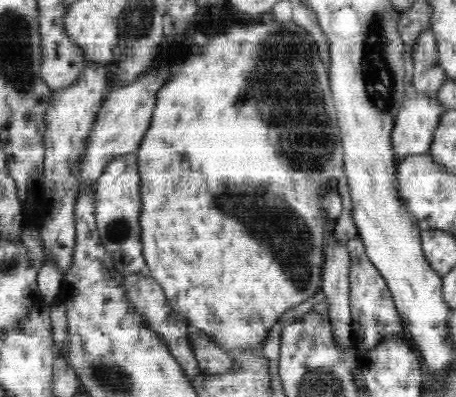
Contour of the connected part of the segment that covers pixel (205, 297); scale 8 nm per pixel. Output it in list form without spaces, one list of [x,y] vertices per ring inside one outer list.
[[[259,21],[256,25],[244,25],[209,36],[208,44],[199,53],[192,51],[187,59],[177,61],[178,66],[168,83],[155,99],[149,129],[137,149],[139,164],[139,194],[141,194],[141,243],[146,271],[161,284],[167,302],[176,315],[184,317],[190,328],[199,330],[226,351],[258,351],[263,348],[269,329],[288,310],[307,301],[320,291],[325,261],[323,239],[324,224],[322,196],[329,179],[339,179],[344,171],[344,151],[340,127],[337,123],[335,104],[328,83],[328,70],[309,32],[293,21],[278,23]]]

